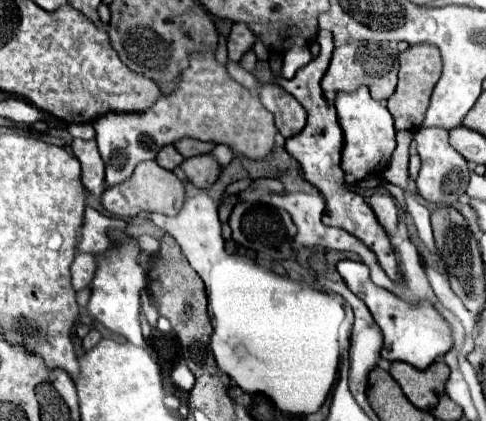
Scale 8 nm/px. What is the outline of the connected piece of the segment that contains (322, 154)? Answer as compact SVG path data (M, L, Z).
M319 31L317 43L321 45L319 57L313 59L309 65L301 67L297 71L297 75L293 79L289 79L289 81L279 75L282 55L272 53L269 60L271 70L276 75L276 81L279 83L279 87L283 87L289 95L293 95L303 105L303 109L307 111L307 125L303 127L303 131L299 135L289 137L287 143L285 143L285 147L299 161L301 171L303 171L303 177L323 193L323 197L327 201L327 207L325 207L325 213L323 213L323 223L325 225L333 225L333 227L339 227L339 229L345 229L347 233L351 233L357 239L361 239L377 255L377 261L379 261L381 269L387 275L391 275L391 279L399 281L401 279L399 261L397 261L395 249L393 249L393 245L389 241L389 235L379 225L379 221L375 219L375 213L363 201L363 197L361 195L355 195L355 192L345 187L343 171L339 167L339 163L341 163L341 147L343 147L343 133L341 133L341 127L337 123L337 111L335 111L333 103L329 99L325 99L325 95L321 91L321 77L325 75L325 71L329 67L329 61L331 61L331 53L333 53L331 33L329 31Z

